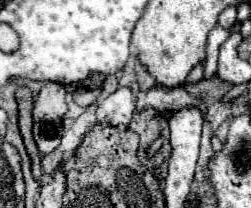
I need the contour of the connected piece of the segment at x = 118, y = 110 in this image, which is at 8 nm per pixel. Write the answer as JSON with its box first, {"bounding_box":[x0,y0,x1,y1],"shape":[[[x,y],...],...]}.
{"bounding_box":[97,88,137,128],"shape":[[[119,88],[117,92],[109,94],[97,106],[99,124],[113,124],[117,128],[127,128],[133,112],[135,112],[135,102],[137,102],[137,98],[135,98],[135,94],[131,94],[129,88]]]}

